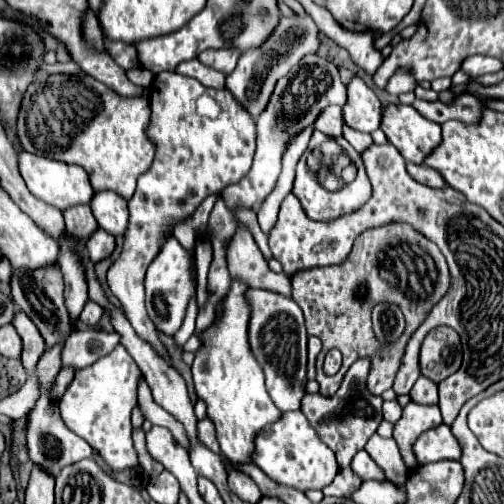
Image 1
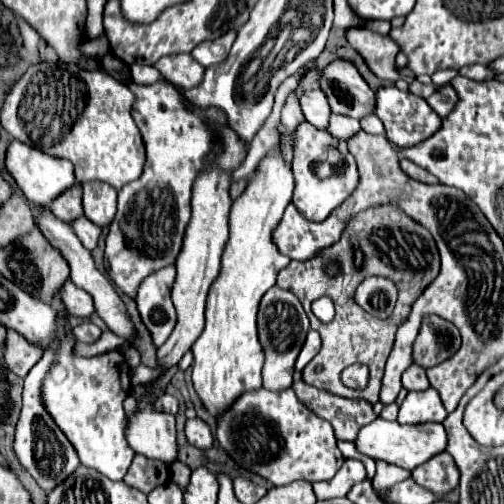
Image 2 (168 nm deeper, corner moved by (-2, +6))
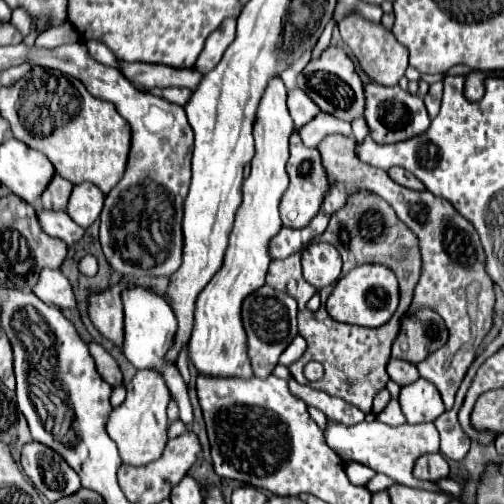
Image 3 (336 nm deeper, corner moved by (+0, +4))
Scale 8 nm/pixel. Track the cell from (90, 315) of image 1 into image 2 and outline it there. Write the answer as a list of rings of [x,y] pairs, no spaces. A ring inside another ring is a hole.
[[[65,281],[59,297],[63,299],[69,315],[75,315],[75,317],[89,317],[95,307],[93,307],[93,299],[89,293],[77,289],[71,281]]]

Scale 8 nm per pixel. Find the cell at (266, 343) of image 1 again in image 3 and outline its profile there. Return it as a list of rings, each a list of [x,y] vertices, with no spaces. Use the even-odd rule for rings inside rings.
[[[263,285],[243,299],[241,319],[247,333],[247,355],[251,361],[251,369],[255,375],[267,377],[277,365],[279,355],[297,337],[297,301],[283,291]]]

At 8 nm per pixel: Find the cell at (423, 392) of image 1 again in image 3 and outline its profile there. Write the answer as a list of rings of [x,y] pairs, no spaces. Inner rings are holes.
[[[389,359],[387,373],[401,387],[407,385],[407,383],[413,383],[415,379],[419,379],[417,367],[413,363],[407,363],[407,361],[401,361],[401,359]]]

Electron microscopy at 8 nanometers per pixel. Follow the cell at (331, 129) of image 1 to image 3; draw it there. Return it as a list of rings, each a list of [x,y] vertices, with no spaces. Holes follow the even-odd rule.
[[[299,89],[289,91],[287,107],[293,117],[295,127],[303,127],[303,123],[309,123],[319,113],[315,103],[311,103],[311,99],[307,99],[307,95],[303,95],[303,91],[299,91]]]

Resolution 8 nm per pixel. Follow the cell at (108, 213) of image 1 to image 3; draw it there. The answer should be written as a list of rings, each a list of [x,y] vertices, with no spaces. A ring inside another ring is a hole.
[[[93,183],[73,185],[73,191],[67,201],[67,213],[75,223],[77,223],[77,215],[79,215],[79,225],[85,229],[95,219],[99,219],[99,213],[103,209],[103,199],[105,199],[105,195]]]

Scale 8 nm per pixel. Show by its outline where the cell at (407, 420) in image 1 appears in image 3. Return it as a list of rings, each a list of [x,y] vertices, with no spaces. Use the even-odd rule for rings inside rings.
[[[423,377],[401,387],[399,403],[407,417],[407,423],[435,421],[445,411],[437,387]]]

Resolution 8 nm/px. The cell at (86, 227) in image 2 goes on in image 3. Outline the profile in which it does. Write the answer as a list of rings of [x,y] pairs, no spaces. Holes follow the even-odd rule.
[[[39,207],[37,221],[47,235],[57,237],[57,239],[65,241],[67,245],[77,243],[85,233],[85,229],[79,227],[65,211],[47,211],[45,207]]]

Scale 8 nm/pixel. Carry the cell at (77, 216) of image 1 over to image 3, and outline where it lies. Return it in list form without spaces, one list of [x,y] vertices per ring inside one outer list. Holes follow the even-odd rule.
[[[59,173],[53,175],[53,179],[49,181],[47,189],[41,195],[41,205],[49,207],[49,209],[65,209],[67,203],[67,195],[71,193],[71,183],[67,183],[67,179],[63,179]]]

